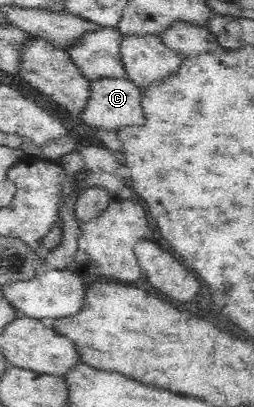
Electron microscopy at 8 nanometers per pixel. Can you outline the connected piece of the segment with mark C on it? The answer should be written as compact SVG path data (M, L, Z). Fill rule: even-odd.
M100 77L98 79L89 80L89 90L90 93L86 105L82 108L80 113L81 119L88 125L93 128L99 127L107 130L114 130L122 126L126 127L142 123L142 89L127 77Z

